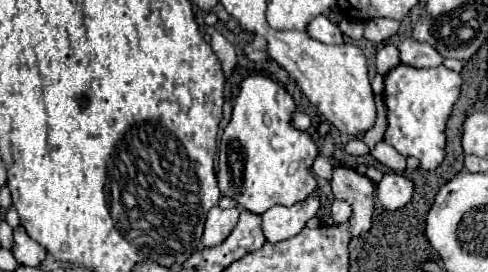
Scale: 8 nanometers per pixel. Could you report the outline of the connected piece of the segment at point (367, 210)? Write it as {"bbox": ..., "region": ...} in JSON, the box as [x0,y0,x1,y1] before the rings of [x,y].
{"bbox":[332,169,374,237],"region":[[[334,169],[332,175],[332,193],[336,199],[344,199],[352,205],[352,235],[362,237],[370,231],[372,225],[372,205],[374,205],[374,185],[366,175],[356,173],[354,169]]]}

